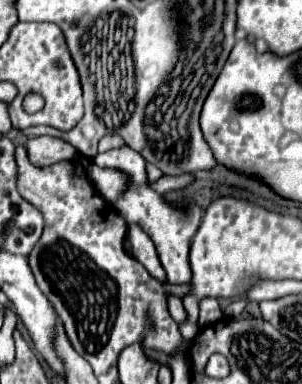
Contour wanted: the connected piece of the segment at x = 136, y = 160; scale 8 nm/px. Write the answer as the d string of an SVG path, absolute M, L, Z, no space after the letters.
M127 146L98 153L92 163L97 164L99 168L115 168L115 170L119 170L119 172L129 176L127 190L113 204L116 212L128 224L139 224L151 236L151 240L157 246L157 254L161 258L161 264L163 264L165 272L167 272L169 284L187 284L189 278L191 278L189 244L191 244L191 238L197 232L201 214L191 214L191 210L189 210L189 216L185 214L185 218L183 218L181 210L169 206L169 203L161 195L149 187L144 158L139 152L135 152L135 150L127 148Z

